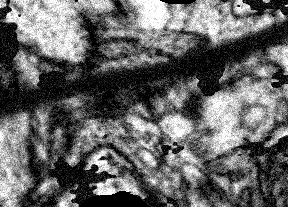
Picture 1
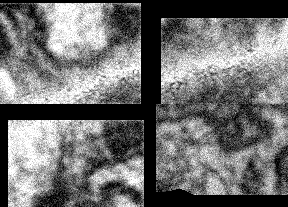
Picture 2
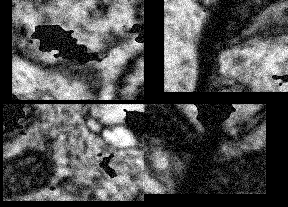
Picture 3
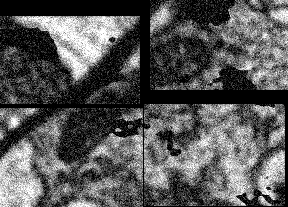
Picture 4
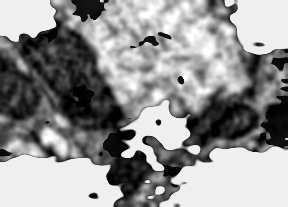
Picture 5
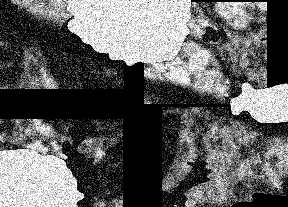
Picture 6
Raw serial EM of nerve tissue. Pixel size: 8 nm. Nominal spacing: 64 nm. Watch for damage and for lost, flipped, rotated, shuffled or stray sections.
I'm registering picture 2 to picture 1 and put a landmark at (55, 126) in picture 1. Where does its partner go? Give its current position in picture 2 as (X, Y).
(76, 145)

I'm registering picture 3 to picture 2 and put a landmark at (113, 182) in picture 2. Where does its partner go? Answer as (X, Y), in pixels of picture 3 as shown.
(228, 59)

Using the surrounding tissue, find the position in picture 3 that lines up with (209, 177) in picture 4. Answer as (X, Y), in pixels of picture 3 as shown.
(62, 75)

